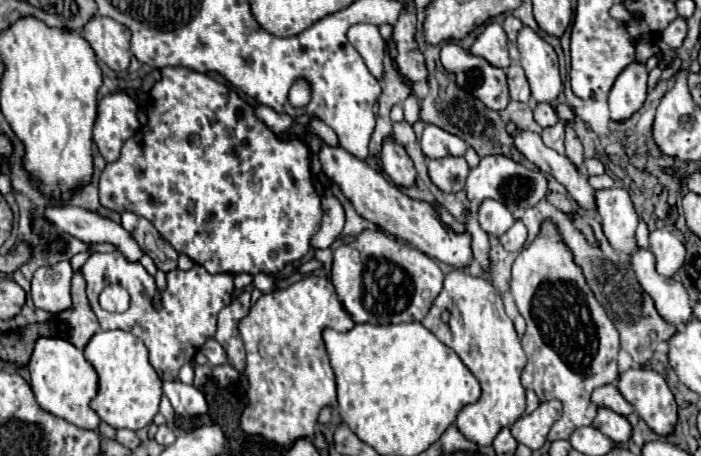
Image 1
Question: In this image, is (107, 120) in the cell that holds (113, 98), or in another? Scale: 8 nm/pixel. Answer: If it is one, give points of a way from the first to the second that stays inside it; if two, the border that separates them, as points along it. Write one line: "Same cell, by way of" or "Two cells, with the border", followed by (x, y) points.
Same cell, by way of (105, 108)

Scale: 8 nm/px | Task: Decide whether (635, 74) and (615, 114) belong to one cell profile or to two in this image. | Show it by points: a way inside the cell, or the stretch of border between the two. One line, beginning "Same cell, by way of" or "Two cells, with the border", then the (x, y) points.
Same cell, by way of (619, 106)

